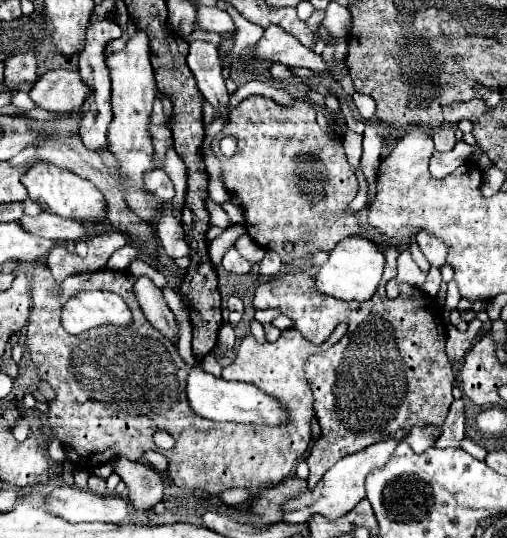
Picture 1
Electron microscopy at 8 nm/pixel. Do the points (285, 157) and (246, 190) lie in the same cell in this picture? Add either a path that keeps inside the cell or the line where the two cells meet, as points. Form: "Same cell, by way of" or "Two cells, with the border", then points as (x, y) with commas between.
Same cell, by way of (261, 165)

